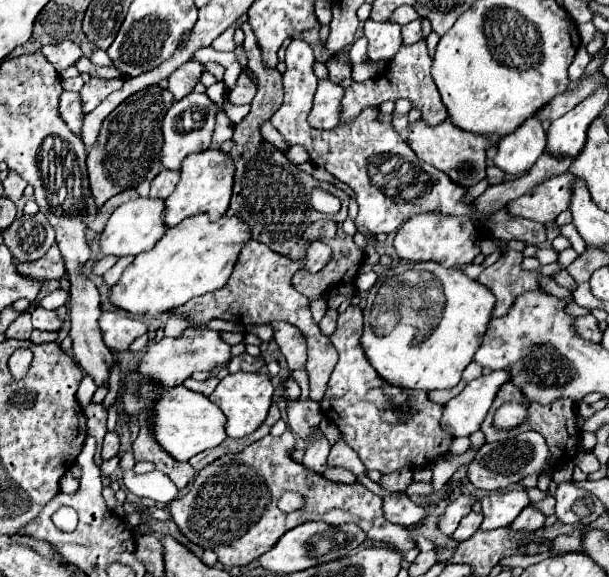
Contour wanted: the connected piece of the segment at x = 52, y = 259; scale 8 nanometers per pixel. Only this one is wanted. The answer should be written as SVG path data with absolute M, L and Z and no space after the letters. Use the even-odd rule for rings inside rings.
M57 244L51 246L51 250L39 258L37 262L25 262L25 264L17 264L17 270L21 274L27 274L31 278L39 278L39 280L53 280L53 278L61 278L65 274L65 262L61 256L61 250Z

